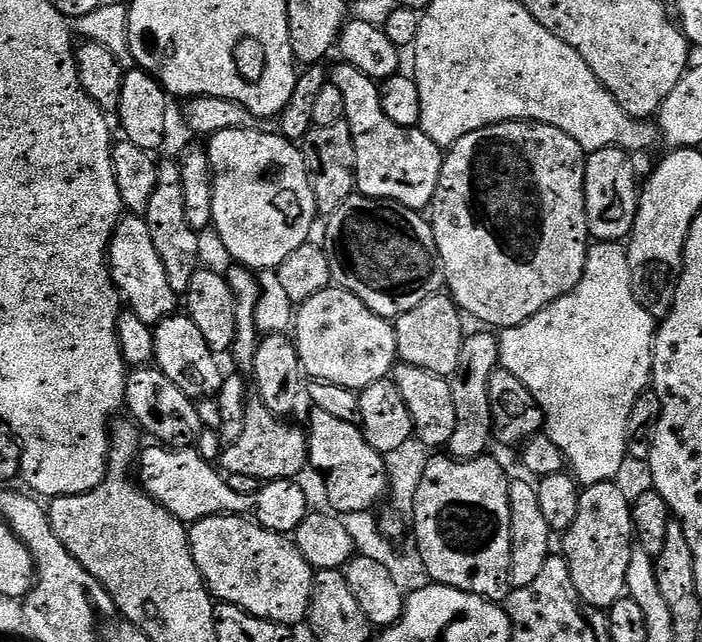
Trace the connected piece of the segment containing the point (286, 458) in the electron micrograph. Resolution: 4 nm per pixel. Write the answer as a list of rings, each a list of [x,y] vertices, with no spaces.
[[[259,402],[249,403],[246,410],[246,426],[242,426],[242,438],[238,438],[238,442],[225,447],[221,451],[218,461],[219,467],[227,475],[246,474],[261,482],[269,480],[296,480],[299,473],[309,467],[310,464],[308,433],[303,427],[295,428],[294,425],[288,423],[292,422],[284,418],[278,418],[273,412],[266,410],[264,404]]]

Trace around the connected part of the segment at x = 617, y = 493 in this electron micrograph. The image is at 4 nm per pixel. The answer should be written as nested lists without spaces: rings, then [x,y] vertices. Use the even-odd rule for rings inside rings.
[[[587,485],[580,493],[577,517],[562,536],[562,555],[568,561],[578,594],[590,607],[601,610],[612,608],[625,595],[626,570],[630,570],[634,547],[632,500],[618,485]]]

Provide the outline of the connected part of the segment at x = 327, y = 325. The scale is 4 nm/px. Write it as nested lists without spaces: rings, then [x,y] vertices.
[[[329,286],[305,304],[299,305],[294,319],[294,339],[300,355],[300,364],[313,381],[325,380],[334,386],[362,390],[385,379],[397,363],[396,330],[385,317],[374,314],[352,292],[339,286]]]

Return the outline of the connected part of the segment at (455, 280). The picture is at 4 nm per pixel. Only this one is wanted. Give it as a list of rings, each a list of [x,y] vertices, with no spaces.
[[[511,120],[505,124],[491,124],[482,130],[474,130],[474,134],[466,134],[466,138],[458,138],[458,142],[447,149],[444,157],[444,169],[438,182],[438,190],[434,194],[430,205],[430,223],[434,230],[434,238],[438,242],[440,257],[444,263],[444,278],[447,291],[461,313],[473,316],[481,320],[481,325],[492,330],[513,328],[538,314],[550,302],[554,302],[559,296],[565,296],[578,282],[584,273],[584,267],[588,261],[588,249],[590,247],[590,233],[588,230],[588,215],[586,214],[586,194],[584,183],[586,182],[586,153],[570,134],[562,134],[549,124],[534,124],[522,120]]]

